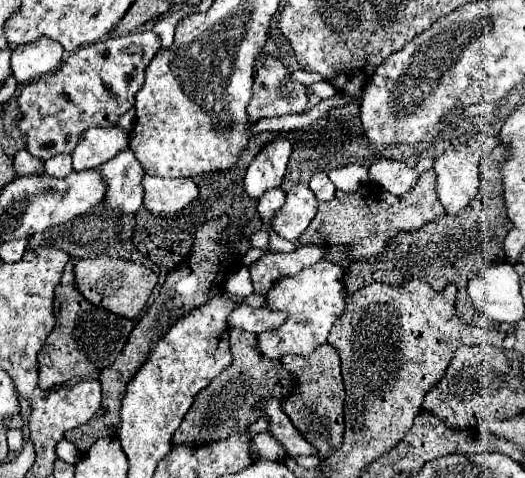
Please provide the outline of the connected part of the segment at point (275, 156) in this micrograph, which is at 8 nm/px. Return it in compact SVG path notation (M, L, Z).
M278 132L278 136L268 142L256 158L250 162L244 176L244 190L252 198L260 198L264 190L272 186L280 186L286 174L286 164L292 154L292 142L286 132Z

